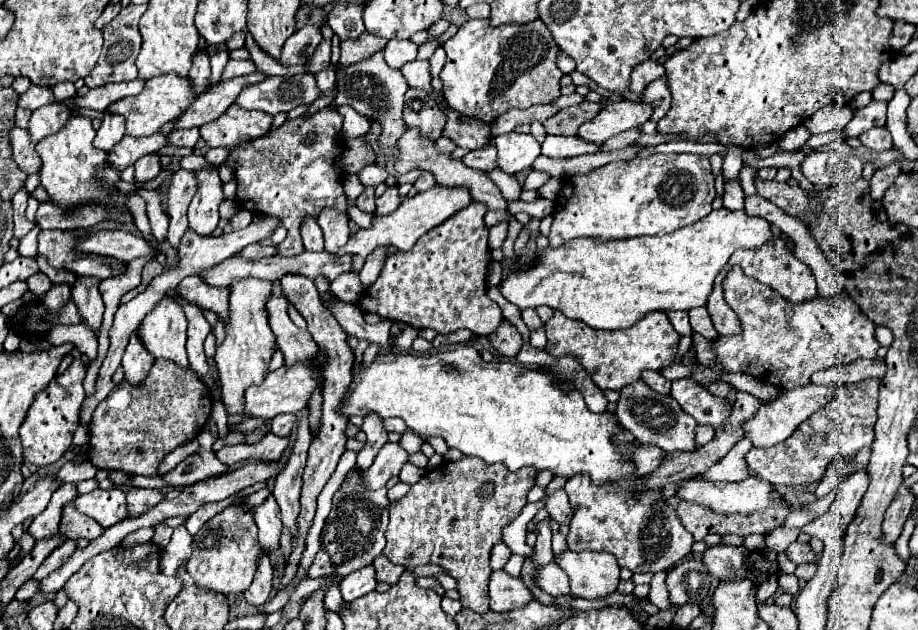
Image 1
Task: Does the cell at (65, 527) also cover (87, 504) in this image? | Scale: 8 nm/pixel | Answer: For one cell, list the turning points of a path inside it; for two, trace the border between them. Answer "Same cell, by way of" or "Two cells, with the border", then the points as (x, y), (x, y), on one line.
Two cells, with the border (73, 502), (74, 508), (78, 510), (79, 513), (85, 514), (90, 518), (95, 518), (96, 522), (99, 522), (105, 529)

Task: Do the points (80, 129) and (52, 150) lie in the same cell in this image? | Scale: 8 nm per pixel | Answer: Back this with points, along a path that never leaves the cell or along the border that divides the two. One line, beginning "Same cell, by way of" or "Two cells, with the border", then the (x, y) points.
Same cell, by way of (62, 135)

